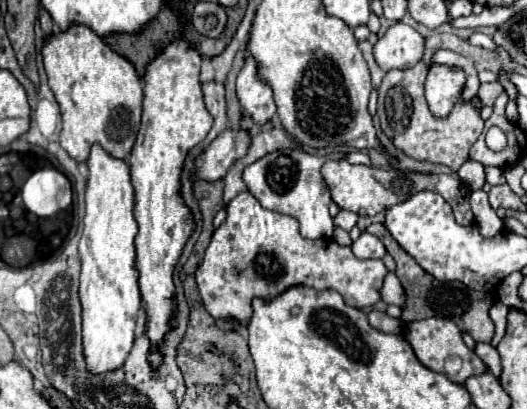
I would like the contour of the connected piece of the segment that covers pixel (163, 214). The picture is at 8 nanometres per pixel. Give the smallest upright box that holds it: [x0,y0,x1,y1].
[126,40,212,370]

